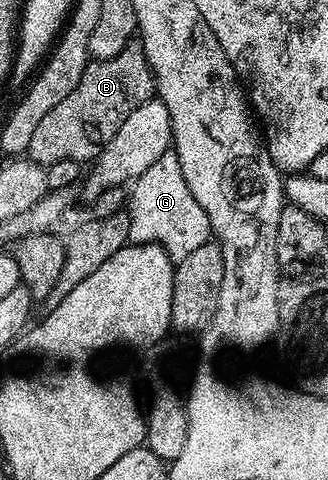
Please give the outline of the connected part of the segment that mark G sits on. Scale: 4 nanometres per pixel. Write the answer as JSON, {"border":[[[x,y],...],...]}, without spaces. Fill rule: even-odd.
{"border":[[[172,150],[165,152],[163,158],[157,159],[152,166],[147,166],[147,170],[143,170],[143,174],[132,181],[127,211],[130,241],[135,244],[160,244],[161,249],[175,262],[187,258],[187,254],[192,254],[198,246],[210,243],[207,214],[203,214],[203,206],[191,198],[191,190],[187,190],[187,182],[183,180],[183,170],[179,170],[179,158]]]}

